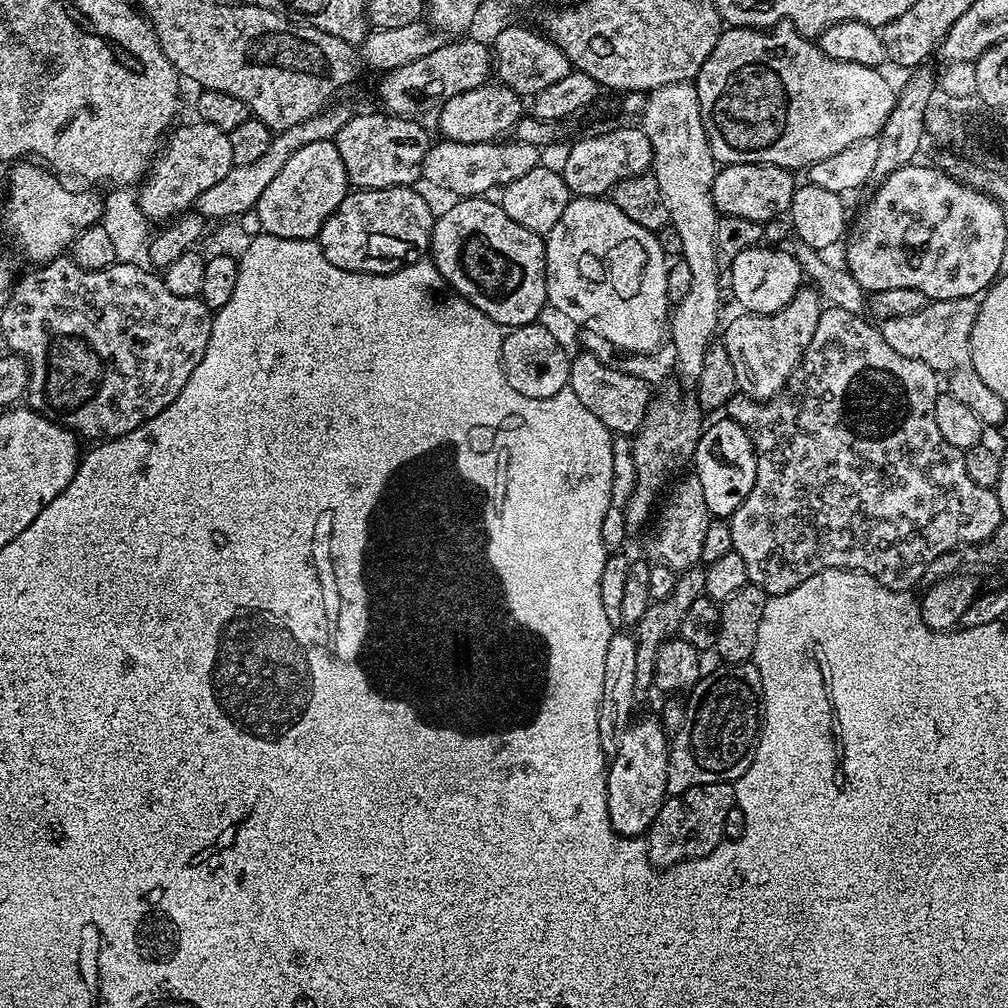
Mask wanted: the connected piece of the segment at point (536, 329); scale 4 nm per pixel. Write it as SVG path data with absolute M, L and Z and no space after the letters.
M543 323L523 324L520 328L513 328L501 339L500 342L500 366L502 379L510 388L513 388L518 396L526 398L550 398L559 396L568 388L569 353L564 353L560 340L548 328L543 328Z

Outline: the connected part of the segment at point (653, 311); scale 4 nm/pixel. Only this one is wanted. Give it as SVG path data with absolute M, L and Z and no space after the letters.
M578 196L569 199L566 210L562 210L562 218L554 222L554 226L546 234L544 241L544 265L546 266L546 290L548 291L548 304L556 307L568 320L573 320L580 328L594 330L594 334L602 334L606 342L610 342L616 349L624 354L647 354L655 352L666 336L666 329L670 324L670 305L666 294L666 278L668 277L669 261L666 259L662 246L656 241L656 233L638 226L638 222L630 222L618 206L614 206L611 199L597 198L595 196Z

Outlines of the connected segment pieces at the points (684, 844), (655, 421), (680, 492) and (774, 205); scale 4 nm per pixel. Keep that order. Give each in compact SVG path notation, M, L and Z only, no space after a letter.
M731 783L699 784L677 796L668 796L658 810L658 818L648 828L646 843L648 845L648 859L663 870L673 864L680 864L684 860L696 860L700 856L710 854L725 839L724 827L726 814L737 803L738 792Z
M656 400L649 403L640 429L631 437L636 484L629 500L622 508L624 524L630 531L636 532L648 519L654 516L652 503L671 472L676 472L684 463L691 461L696 454L696 444L700 441L702 423L701 409L695 403L679 404L676 400Z
M690 472L673 486L661 512L659 509L656 518L658 526L650 546L654 556L652 558L657 563L667 565L677 572L695 567L701 561L702 545L711 521L702 482L698 481L694 472Z
M726 164L717 171L712 183L712 201L720 216L733 216L763 225L765 220L783 217L791 209L798 187L793 173L769 164Z

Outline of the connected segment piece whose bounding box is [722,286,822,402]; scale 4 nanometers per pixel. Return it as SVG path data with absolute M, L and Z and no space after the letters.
M804 286L790 303L782 306L782 310L765 316L739 314L740 316L734 317L729 324L727 321L722 328L722 341L730 356L730 361L734 364L737 389L750 399L761 402L767 402L780 393L789 378L792 377L792 371L799 366L805 350L810 346L810 338L814 338L814 330L818 330L818 318L821 311L822 297L819 291L815 287Z

